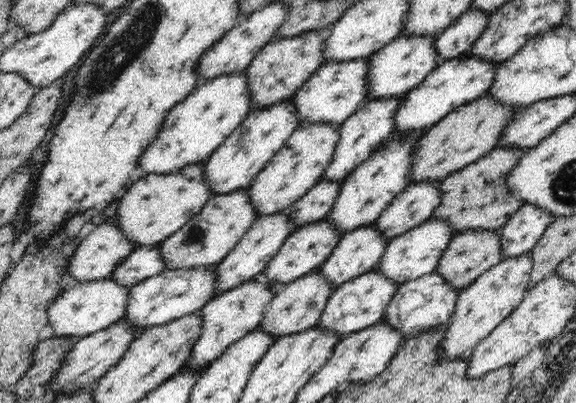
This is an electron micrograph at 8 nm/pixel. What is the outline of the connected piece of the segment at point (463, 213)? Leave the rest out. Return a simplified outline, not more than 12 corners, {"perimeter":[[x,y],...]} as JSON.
{"perimeter":[[497,146],[439,182],[433,218],[499,229],[524,206],[507,175],[527,149]]}

